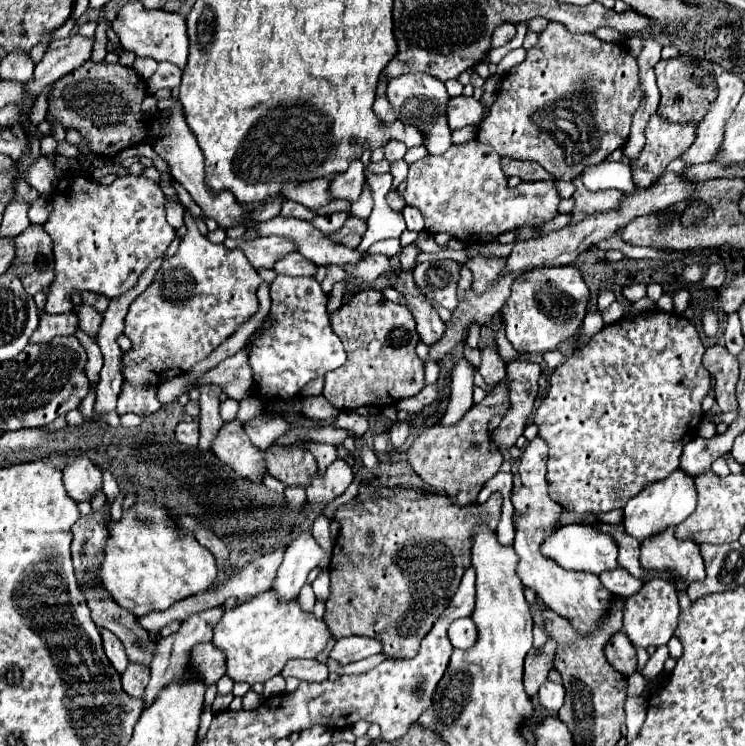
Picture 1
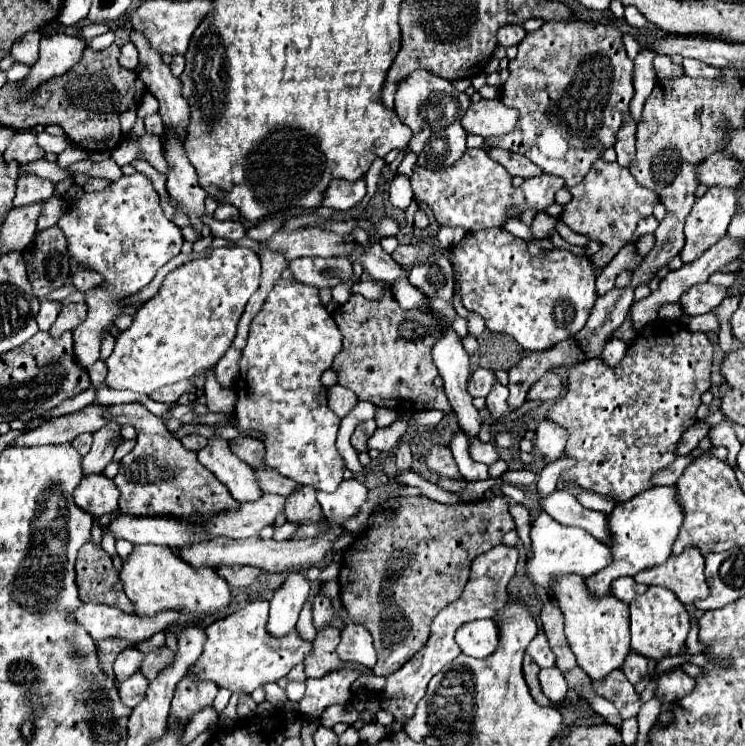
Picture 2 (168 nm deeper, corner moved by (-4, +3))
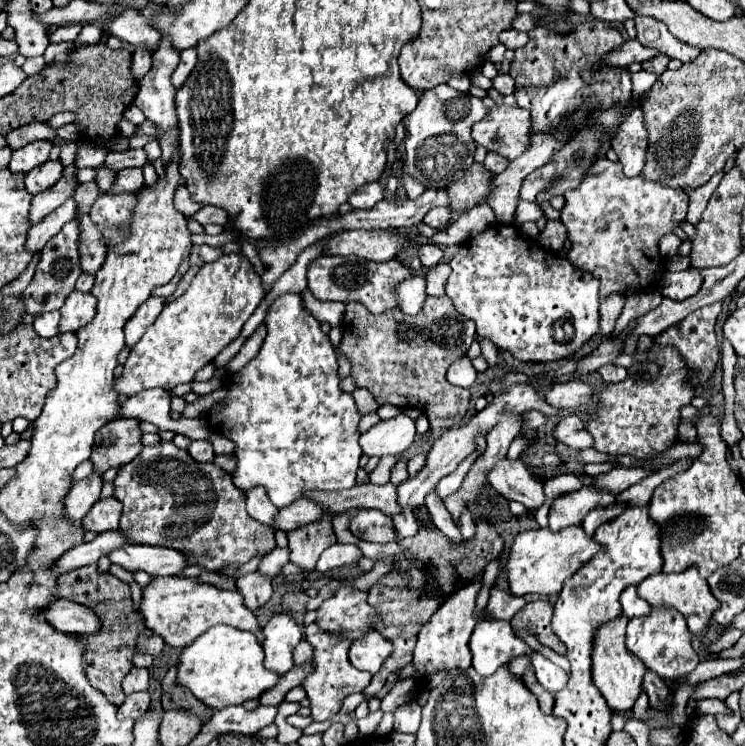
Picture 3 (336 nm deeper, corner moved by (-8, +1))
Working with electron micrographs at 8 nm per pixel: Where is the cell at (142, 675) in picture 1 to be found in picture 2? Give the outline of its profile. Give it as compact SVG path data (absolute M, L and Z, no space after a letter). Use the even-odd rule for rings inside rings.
M143 673L131 675L131 679L127 679L123 685L119 685L121 703L133 709L143 699L143 695L147 691L147 685L149 683L147 683L147 679L143 679Z

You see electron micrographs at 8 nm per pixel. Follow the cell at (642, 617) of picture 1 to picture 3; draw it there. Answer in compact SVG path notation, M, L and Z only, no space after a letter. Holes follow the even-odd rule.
M651 609L645 617L633 617L627 625L627 649L635 653L647 669L671 681L691 673L699 663L699 655L691 645L691 633L687 633L687 621L683 621L677 609Z

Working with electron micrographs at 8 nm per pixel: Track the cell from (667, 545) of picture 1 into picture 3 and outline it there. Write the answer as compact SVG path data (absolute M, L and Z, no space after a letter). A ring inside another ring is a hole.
M691 565L691 569L685 569L683 573L663 573L661 571L657 575L651 575L643 583L637 585L637 591L643 599L649 601L651 607L665 605L665 607L679 609L679 613L685 615L687 627L693 635L703 635L713 611L719 609L719 601L713 597L709 583L703 577L699 577L699 569L695 569L695 565Z

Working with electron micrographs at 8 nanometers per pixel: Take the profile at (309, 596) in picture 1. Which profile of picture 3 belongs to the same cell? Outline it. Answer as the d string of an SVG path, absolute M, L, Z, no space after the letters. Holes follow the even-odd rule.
M305 639L295 647L295 663L305 663L313 657L313 649L311 649L311 643L307 643Z

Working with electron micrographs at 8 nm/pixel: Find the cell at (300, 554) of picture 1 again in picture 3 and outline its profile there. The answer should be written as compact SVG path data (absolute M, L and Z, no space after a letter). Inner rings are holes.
M291 613L273 615L263 627L263 649L265 649L265 667L283 675L293 667L293 649L303 639L299 623Z

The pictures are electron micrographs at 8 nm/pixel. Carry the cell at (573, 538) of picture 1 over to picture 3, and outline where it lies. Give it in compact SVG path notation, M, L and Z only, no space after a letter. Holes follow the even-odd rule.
M579 525L565 527L557 533L551 531L549 527L523 531L517 535L517 539L511 547L509 561L505 565L511 595L523 597L523 595L535 593L541 597L555 597L555 595L559 595L563 581L567 581L567 577L571 577L571 573L579 571L581 565L589 563L601 551L603 551L603 545L595 543L593 537L589 537Z

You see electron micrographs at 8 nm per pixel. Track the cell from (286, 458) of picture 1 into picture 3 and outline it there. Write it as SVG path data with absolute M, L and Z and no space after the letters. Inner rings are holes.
M327 513L323 521L311 521L307 525L301 525L299 529L293 529L287 533L289 537L289 549L291 549L291 561L303 569L315 569L315 563L319 561L321 553L337 543L337 537L333 533L333 517Z

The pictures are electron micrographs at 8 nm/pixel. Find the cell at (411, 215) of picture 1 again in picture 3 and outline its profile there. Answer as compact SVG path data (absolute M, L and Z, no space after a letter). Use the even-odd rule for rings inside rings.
M435 207L423 219L423 223L427 223L433 229L443 229L449 225L449 221L451 221L451 209L449 207Z

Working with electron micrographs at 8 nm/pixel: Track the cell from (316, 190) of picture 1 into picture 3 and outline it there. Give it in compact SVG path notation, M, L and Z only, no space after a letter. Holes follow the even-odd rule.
M367 183L363 187L359 187L355 193L351 193L349 197L349 205L353 209L371 209L377 201L383 199L383 189L381 185L375 183Z

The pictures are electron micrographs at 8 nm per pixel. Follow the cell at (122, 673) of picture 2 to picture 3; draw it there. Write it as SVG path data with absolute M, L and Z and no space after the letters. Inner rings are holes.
M133 667L123 679L123 691L129 695L133 691L145 691L149 687L149 669Z

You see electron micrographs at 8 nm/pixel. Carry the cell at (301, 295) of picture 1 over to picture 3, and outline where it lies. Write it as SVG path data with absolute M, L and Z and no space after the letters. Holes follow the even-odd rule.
M283 293L275 297L265 315L265 327L267 335L257 357L227 379L229 393L223 399L225 409L219 415L209 417L211 429L237 445L237 473L233 477L235 487L249 489L263 485L269 499L279 509L287 507L295 499L301 499L303 489L351 489L357 479L361 457L361 447L357 443L357 425L361 417L353 397L339 389L339 365L329 335L321 331L319 321L303 307L301 293Z

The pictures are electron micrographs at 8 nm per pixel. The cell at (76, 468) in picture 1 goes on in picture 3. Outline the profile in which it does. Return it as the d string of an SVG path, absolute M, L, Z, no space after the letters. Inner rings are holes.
M115 497L99 499L91 507L87 517L83 517L83 527L87 531L95 531L95 533L105 533L105 531L117 529L119 527L119 513L121 513L119 499L115 499Z

